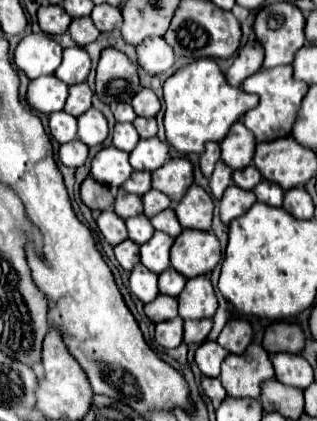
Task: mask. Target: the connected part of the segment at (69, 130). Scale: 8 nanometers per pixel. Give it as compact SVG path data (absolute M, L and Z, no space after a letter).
M64 110L54 112L50 116L50 134L54 136L54 140L58 140L60 144L70 142L76 138L76 118L66 114Z

